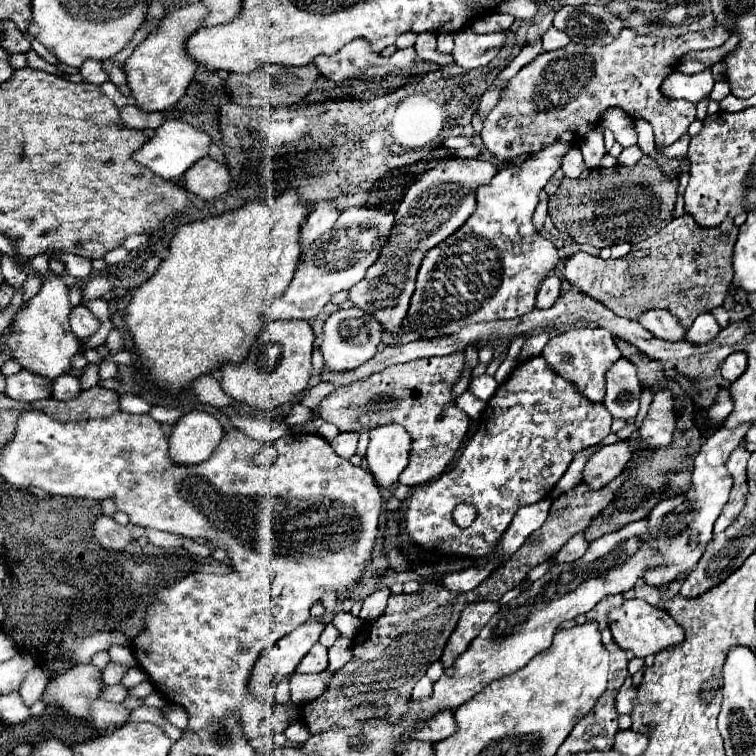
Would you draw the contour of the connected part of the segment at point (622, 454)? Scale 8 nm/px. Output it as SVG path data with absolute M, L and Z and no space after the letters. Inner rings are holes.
M626 442L602 446L586 462L584 472L582 472L582 480L588 486L592 486L592 490L602 488L604 484L614 480L624 470L630 456L632 456L632 448Z

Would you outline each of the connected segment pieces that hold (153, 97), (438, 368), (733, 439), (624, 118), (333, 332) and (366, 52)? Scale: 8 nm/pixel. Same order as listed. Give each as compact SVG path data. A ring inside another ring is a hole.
M200 2L174 10L172 14L166 14L160 20L158 30L154 30L140 46L136 46L132 56L126 60L124 72L128 76L128 86L132 90L132 98L136 100L136 106L142 112L162 112L184 96L184 92L198 68L198 64L188 58L184 40L192 32L198 30L198 22L204 16L206 16L206 10L204 10L204 6L200 6Z
M464 352L388 366L370 374L366 380L356 380L348 386L336 388L318 404L318 416L336 424L340 432L360 430L360 422L402 422L408 432L418 432L418 442L412 442L410 464L400 474L398 482L406 486L426 484L446 470L468 432L470 418L456 408L450 394L462 368Z
M720 426L700 448L696 460L692 478L694 484L686 494L680 494L670 500L662 500L656 504L648 516L648 532L652 538L652 548L658 550L658 554L664 558L662 566L652 566L644 570L642 580L650 586L668 586L682 574L688 574L696 568L700 556L704 554L708 542L712 540L712 528L714 522L722 510L722 506L728 502L728 494L732 488L732 478L726 470L726 460L734 448L738 448L744 440L744 434L750 426L738 426L736 430L728 430L726 426Z
M606 110L604 118L600 120L600 126L608 128L614 132L614 136L618 138L618 142L626 148L626 146L634 146L636 144L636 132L632 126L632 118L628 118L628 114L624 114L622 110Z
M342 308L326 320L324 330L322 330L322 342L320 342L318 350L324 358L324 364L330 370L346 372L346 370L358 368L360 364L370 360L376 354L376 348L380 342L382 342L382 328L368 312L364 312L360 308Z
M354 38L342 50L336 54L324 56L320 54L314 64L320 70L322 76L342 82L348 78L360 78L360 76L384 76L394 70L408 68L416 60L416 50L404 48L396 50L390 58L384 58L380 54L372 54L372 48L368 46L366 38Z

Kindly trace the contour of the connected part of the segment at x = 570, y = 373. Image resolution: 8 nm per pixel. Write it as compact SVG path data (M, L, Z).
M572 328L550 338L542 350L542 358L548 362L548 366L558 376L574 384L576 390L594 404L604 402L604 374L608 372L608 366L612 366L612 362L620 360L620 356L622 354L614 342L614 336L604 328Z

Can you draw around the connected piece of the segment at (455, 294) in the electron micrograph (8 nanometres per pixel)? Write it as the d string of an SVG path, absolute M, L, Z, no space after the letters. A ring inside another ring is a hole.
M556 142L542 152L532 154L524 166L500 170L490 184L476 190L476 214L472 214L472 218L468 218L468 222L464 222L464 226L460 226L460 230L456 230L450 238L426 252L406 314L406 324L418 332L420 338L450 336L472 322L494 318L506 320L534 310L538 286L546 274L554 270L560 258L554 244L534 228L532 214L538 204L540 188L544 188L550 176L560 168L560 158L568 152L568 148L570 146L564 146L564 142Z

